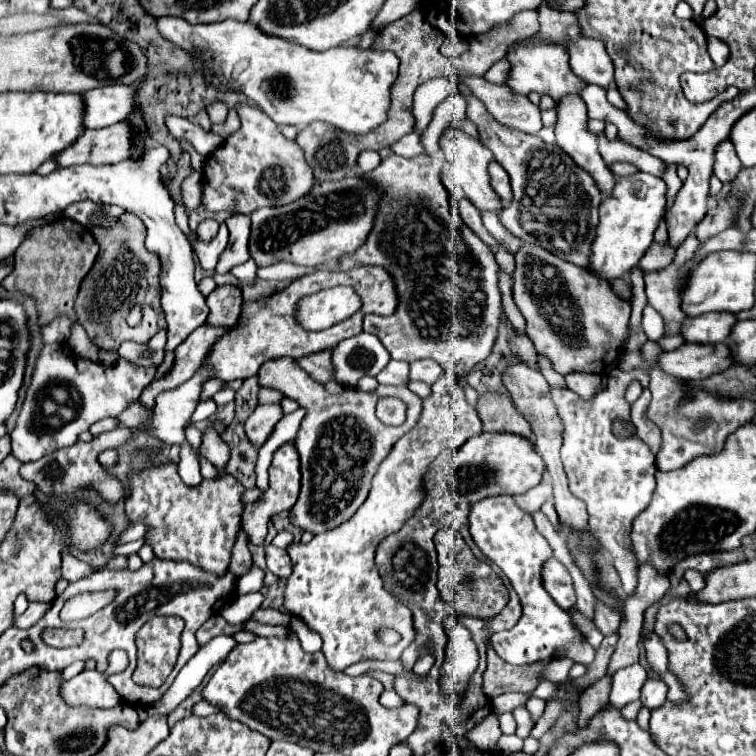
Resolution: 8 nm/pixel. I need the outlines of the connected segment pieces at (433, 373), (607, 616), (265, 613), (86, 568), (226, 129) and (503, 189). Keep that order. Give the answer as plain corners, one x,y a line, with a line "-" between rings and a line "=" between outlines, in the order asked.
418,360
410,364
410,380
422,380
426,384
434,384
442,374
444,370
434,360
422,360
422,362
=
598,600
598,608
596,608
596,620
594,620
596,628
608,636
608,634
614,634
618,632
618,626
620,626
620,620
616,616
616,612
612,612
610,608
604,608
604,604
600,604
=
266,608
266,610
256,610
252,614
252,620
260,622
260,624
290,624
290,618
288,614
282,614
278,610
272,610
272,608
=
64,552
64,562
62,562
61,572
62,578
68,580
68,582
76,582
76,580
92,574
94,570
98,570
98,568
94,568
94,566
82,562
82,560
78,560
70,552
=
231,108
229,109
226,121
222,124
212,125
212,130
226,139
240,128
240,124
238,113
234,108
=
492,160
488,164
488,176
490,176
490,184
494,188
494,192
500,196
500,200
506,204
510,204
512,200
512,188
510,188
510,180
504,172
504,168
500,168
500,164
496,164
496,160

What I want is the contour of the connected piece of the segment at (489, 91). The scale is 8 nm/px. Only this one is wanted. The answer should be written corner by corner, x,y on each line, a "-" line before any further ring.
458,76
458,80
486,104
488,112
500,124
526,134
540,132
540,110
526,96
512,96
512,92
504,88
504,84
490,84
482,76

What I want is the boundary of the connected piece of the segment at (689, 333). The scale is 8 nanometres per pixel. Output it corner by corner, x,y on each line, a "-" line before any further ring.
708,312
708,314
684,320
682,336
686,338
686,342
698,342
698,344
726,342
736,322
738,322
736,314

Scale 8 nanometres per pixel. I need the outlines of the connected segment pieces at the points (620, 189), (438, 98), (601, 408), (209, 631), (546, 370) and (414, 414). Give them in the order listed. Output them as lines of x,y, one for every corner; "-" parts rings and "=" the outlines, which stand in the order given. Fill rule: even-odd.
638,172
634,176
618,176
616,188
610,198
604,198
600,204
600,224
596,230
596,242
592,246
590,270
604,278
612,280
616,276
624,276
632,266
638,264
640,256
652,244
654,232
666,214
666,182
658,176
=
434,78
434,80
428,80
424,82
416,94
414,94
414,108
412,108
412,114
416,118
416,124
414,124
414,130
416,132
422,132
428,122
432,120
432,110
452,92
452,82
448,78
=
616,368
608,376
606,388
590,402
582,400
572,390
552,390
552,398
556,400
556,406
560,408
560,418
564,420
562,464
568,474
572,494
586,502
590,516
588,528
612,554
614,568
622,580
622,590
628,596
636,592
640,566
630,540
632,522
650,504
652,492
656,488
656,460
650,448
640,438
616,440
616,436
612,436
612,420
630,422
630,404
624,400
624,392
633,380
648,387
650,374
642,368
630,372
=
214,616
209,618
202,626
197,630
197,641
199,645
204,645
216,636
220,634
226,634
226,636
234,636
236,632
244,630
244,626
232,626
228,624
222,616
=
538,354
538,364
541,373
552,388
567,388
564,377
555,372
552,366
550,366
549,360
541,354
=
270,360
268,364
262,364
258,378
260,386
280,388
284,396
294,398
306,408
298,438
294,440
302,462
302,490
292,508
292,524
312,534
336,528
362,506
370,492
372,476
396,440
416,426
422,412
422,400
406,386
378,386
374,394
346,388
340,396
334,396
328,394
322,384
312,380
296,360
-
382,396
394,396
406,404
406,422
402,426
386,426
376,418
376,402

